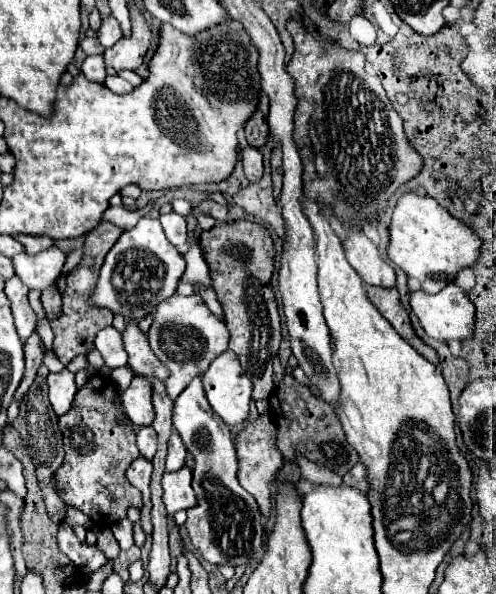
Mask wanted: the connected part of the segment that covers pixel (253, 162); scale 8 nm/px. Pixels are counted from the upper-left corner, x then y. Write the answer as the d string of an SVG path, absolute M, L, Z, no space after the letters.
M245 146L241 150L241 162L243 162L243 170L249 182L257 182L263 176L263 156L257 148Z

